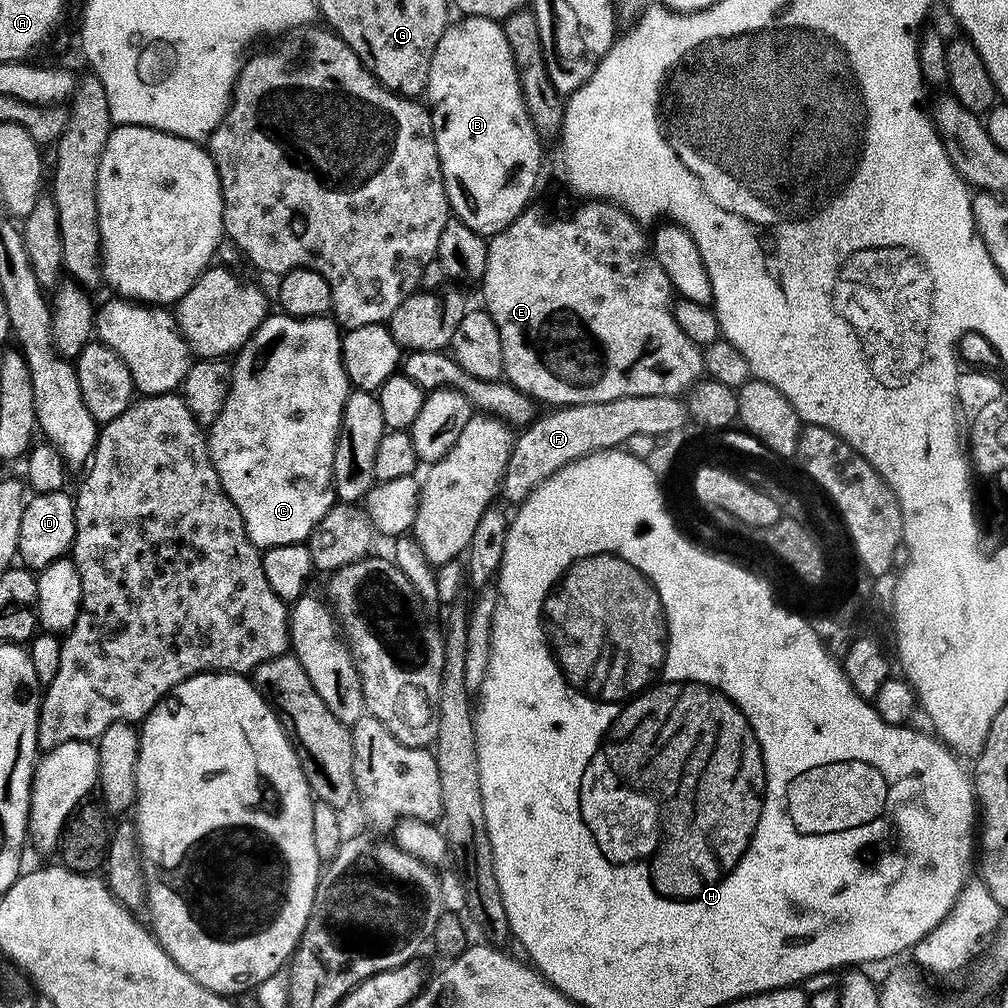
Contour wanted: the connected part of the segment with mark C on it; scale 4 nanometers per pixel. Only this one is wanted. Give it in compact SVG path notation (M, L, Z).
M270 314L260 324L260 328L240 349L231 367L231 380L228 385L228 396L222 406L217 420L207 429L208 449L214 462L214 470L218 470L218 478L234 506L238 506L238 514L242 514L242 522L246 526L246 534L250 542L261 550L287 544L302 544L307 541L309 534L326 518L326 514L337 503L336 488L332 485L334 470L334 454L336 439L340 433L342 410L346 406L346 398L350 391L348 371L344 368L344 341L341 325L337 324L331 315L326 316L285 316Z

